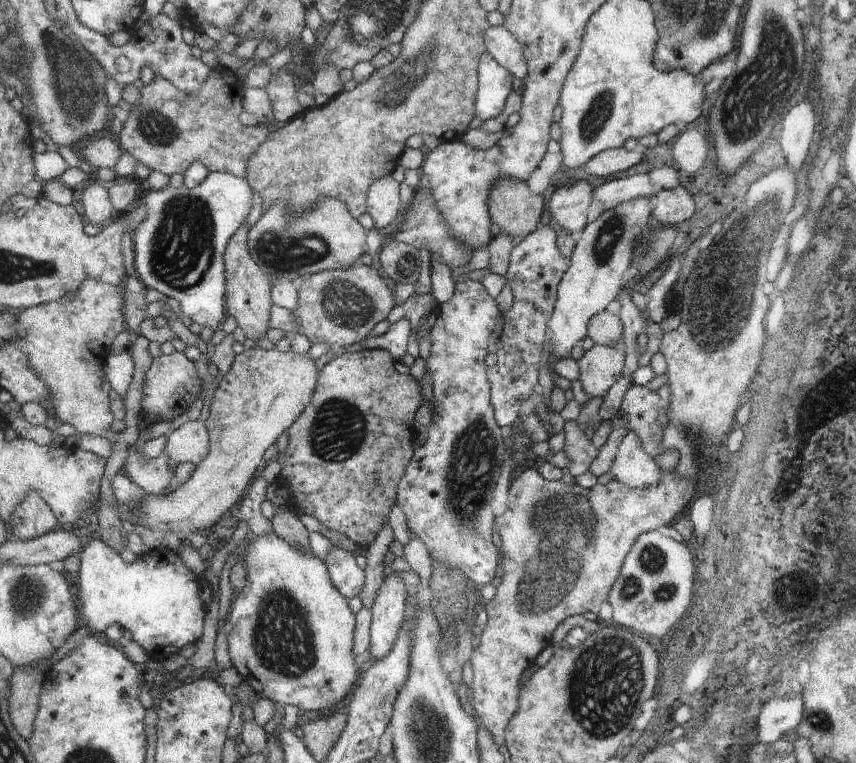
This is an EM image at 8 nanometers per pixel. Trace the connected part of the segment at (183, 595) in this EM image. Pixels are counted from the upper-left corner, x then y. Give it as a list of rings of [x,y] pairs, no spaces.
[[[94,539],[88,546],[78,552],[81,566],[78,582],[74,583],[78,590],[75,597],[76,612],[81,624],[88,626],[92,633],[103,636],[112,624],[119,624],[135,642],[144,647],[149,658],[164,661],[180,652],[183,646],[197,643],[204,634],[204,620],[207,608],[200,598],[201,577],[197,576],[182,562],[178,554],[167,554],[164,551],[142,552],[136,562],[128,564],[122,560],[120,552],[101,540]]]

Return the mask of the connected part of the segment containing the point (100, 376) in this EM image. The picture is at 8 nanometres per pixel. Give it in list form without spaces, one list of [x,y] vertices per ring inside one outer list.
[[[94,278],[84,280],[82,286],[78,288],[78,292],[64,296],[58,302],[33,306],[15,314],[18,336],[10,341],[26,354],[26,358],[30,362],[30,370],[46,384],[48,394],[50,394],[50,400],[46,401],[49,413],[59,423],[72,425],[78,433],[104,438],[111,443],[114,442],[117,435],[116,432],[110,430],[116,419],[110,410],[109,392],[111,387],[103,365],[105,358],[110,353],[113,340],[119,333],[127,329],[122,312],[122,291],[122,287],[104,284]]]

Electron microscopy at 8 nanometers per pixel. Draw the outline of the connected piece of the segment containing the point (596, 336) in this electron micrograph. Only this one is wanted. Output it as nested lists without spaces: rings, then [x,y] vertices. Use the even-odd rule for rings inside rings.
[[[607,310],[600,311],[588,321],[587,336],[596,345],[616,346],[623,340],[622,321]]]

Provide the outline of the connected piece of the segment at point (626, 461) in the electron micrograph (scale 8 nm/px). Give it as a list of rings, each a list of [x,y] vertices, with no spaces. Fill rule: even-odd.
[[[628,431],[612,465],[612,475],[629,487],[653,487],[661,479],[660,467],[643,449],[634,431]]]

